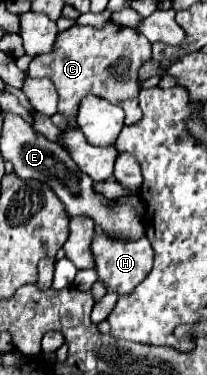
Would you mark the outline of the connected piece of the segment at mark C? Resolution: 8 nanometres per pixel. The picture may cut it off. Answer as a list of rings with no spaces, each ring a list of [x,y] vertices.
[[[109,24],[103,30],[93,26],[71,26],[61,32],[57,38],[57,50],[53,54],[35,56],[29,66],[31,78],[49,78],[55,82],[59,92],[59,114],[73,118],[77,106],[85,94],[95,94],[105,98],[125,110],[125,124],[133,126],[143,118],[139,108],[139,84],[137,70],[143,62],[149,60],[151,44],[147,38],[141,38],[133,28],[123,28]]]

